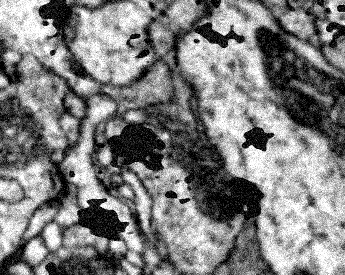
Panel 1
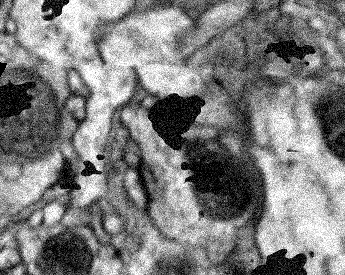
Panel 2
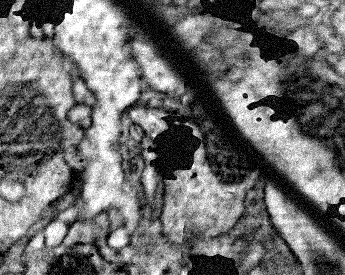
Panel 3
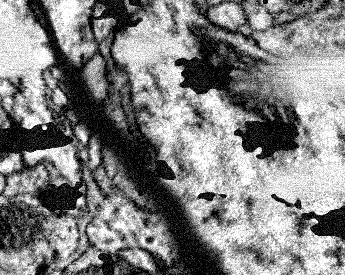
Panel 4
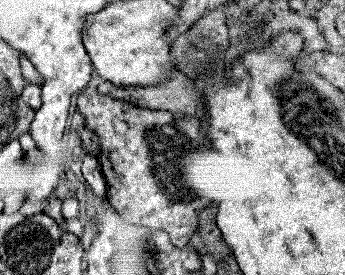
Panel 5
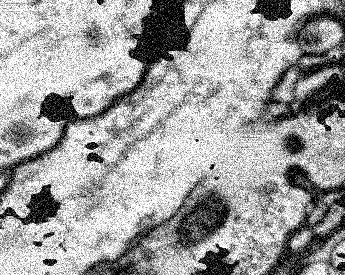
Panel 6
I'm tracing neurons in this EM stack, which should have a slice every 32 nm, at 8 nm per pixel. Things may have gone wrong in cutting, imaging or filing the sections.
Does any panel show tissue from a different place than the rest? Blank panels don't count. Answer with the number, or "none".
6

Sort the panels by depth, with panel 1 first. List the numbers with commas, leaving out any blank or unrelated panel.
1, 4, 3, 2, 5

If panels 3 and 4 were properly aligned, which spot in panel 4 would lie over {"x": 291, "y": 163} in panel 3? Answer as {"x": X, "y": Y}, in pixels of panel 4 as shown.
{"x": 227, "y": 133}

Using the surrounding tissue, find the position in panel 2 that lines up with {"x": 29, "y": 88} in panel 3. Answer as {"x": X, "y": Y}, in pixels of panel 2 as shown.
{"x": 29, "y": 75}

